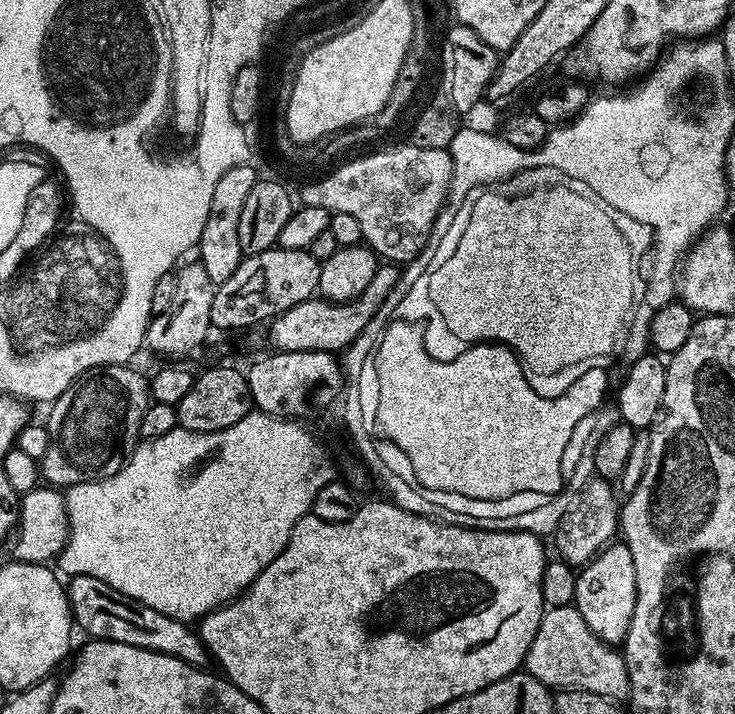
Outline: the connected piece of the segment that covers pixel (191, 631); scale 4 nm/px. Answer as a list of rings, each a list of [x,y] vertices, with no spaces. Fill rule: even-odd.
[[[73,576],[67,581],[66,591],[75,627],[79,631],[81,628],[86,634],[85,637],[126,642],[126,646],[154,650],[158,654],[173,656],[187,664],[204,666],[209,663],[208,647],[200,640],[199,631],[191,623],[158,614],[158,610],[150,610],[150,606],[106,586],[106,582],[98,578]]]

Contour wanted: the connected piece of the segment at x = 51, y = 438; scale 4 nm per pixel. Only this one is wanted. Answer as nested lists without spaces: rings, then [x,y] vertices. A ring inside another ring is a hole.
[[[103,364],[101,368],[91,368],[89,372],[82,373],[76,381],[72,383],[67,393],[58,399],[51,401],[50,408],[52,413],[46,419],[46,427],[48,430],[48,449],[43,460],[39,461],[40,471],[43,479],[49,485],[55,486],[60,490],[67,490],[73,484],[85,484],[87,480],[102,480],[106,476],[112,476],[118,469],[123,466],[125,460],[132,454],[132,449],[137,447],[140,440],[140,423],[142,422],[142,414],[148,409],[150,403],[150,393],[148,391],[148,380],[140,372],[135,372],[132,366],[128,364]]]

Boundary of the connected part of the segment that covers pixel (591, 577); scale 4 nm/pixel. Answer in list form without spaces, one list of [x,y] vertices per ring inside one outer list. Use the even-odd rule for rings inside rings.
[[[613,542],[595,556],[591,562],[579,569],[576,577],[576,598],[574,606],[586,618],[586,626],[598,634],[602,642],[613,646],[623,645],[630,630],[630,618],[634,614],[636,601],[636,571],[634,558],[628,545]]]

